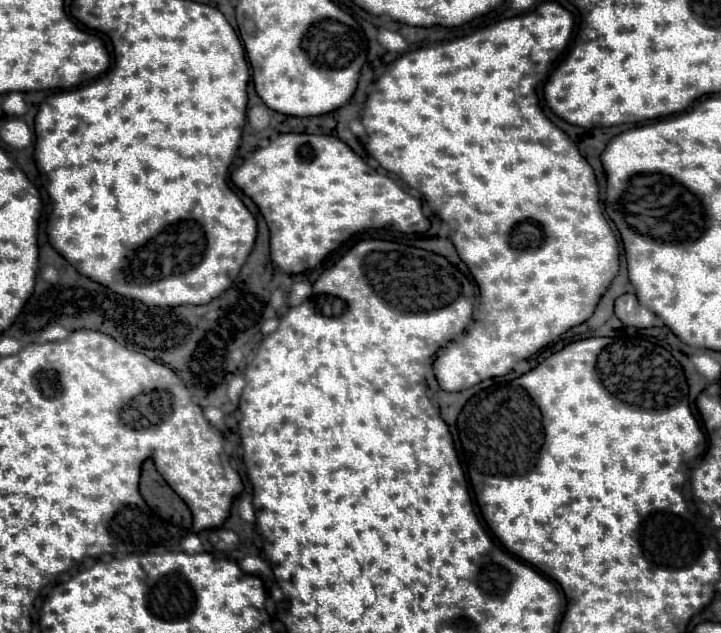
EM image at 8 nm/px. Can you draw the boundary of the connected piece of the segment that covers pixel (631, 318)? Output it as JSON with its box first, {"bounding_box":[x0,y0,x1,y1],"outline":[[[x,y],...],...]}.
{"bounding_box":[615,292,657,328],"outline":[[[627,292],[627,294],[623,294],[615,300],[615,316],[623,324],[635,326],[635,328],[653,328],[653,326],[657,326],[657,316],[649,308],[641,306],[633,292]]]}

